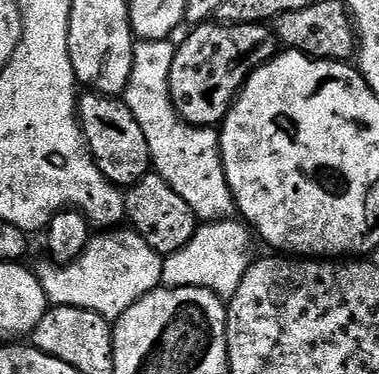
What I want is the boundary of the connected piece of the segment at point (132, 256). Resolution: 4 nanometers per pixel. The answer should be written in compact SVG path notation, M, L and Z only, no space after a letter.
M115 227L109 231L99 232L91 236L90 242L86 244L86 249L75 259L68 262L67 265L55 265L45 263L37 266L36 272L40 287L44 287L44 295L51 306L67 305L68 307L80 307L100 315L105 321L115 322L132 303L136 303L144 295L148 295L153 289L159 288L162 282L163 254L157 253L140 234L135 233L133 228Z

